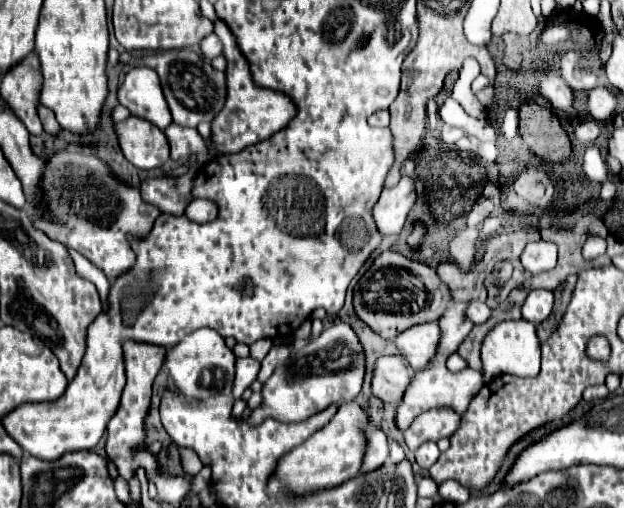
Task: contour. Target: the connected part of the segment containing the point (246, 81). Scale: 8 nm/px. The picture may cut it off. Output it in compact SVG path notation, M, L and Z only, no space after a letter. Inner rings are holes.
M223 20L215 22L215 34L221 38L223 56L227 58L229 94L227 94L227 102L225 102L223 110L213 120L213 134L207 140L207 146L213 154L217 154L217 152L233 154L233 152L241 152L243 148L257 144L265 138L271 138L275 132L283 130L297 116L297 106L287 94L253 84L251 74L249 74L249 64L245 62L241 50L237 48L233 32L229 30L229 26Z

